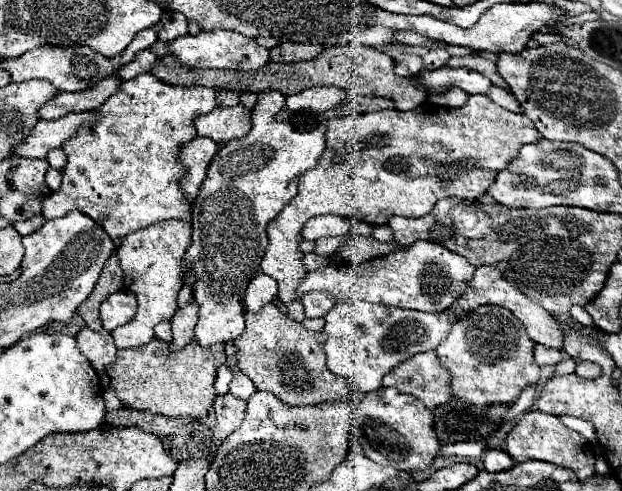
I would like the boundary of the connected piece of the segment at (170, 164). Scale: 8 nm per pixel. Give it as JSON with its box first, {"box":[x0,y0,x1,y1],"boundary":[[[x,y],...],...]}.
{"box":[42,74,216,238],"boundary":[[[140,74],[128,82],[122,82],[118,94],[110,96],[102,108],[98,108],[98,122],[94,126],[84,126],[78,130],[62,150],[68,156],[68,164],[64,168],[62,186],[44,200],[42,216],[44,220],[54,220],[66,216],[70,210],[80,210],[98,222],[110,238],[122,238],[130,232],[148,228],[150,224],[162,220],[190,220],[190,202],[186,200],[184,190],[180,188],[180,180],[186,174],[178,154],[184,142],[190,142],[196,136],[194,118],[208,114],[216,106],[216,88],[182,88],[160,82],[154,74]]]}

